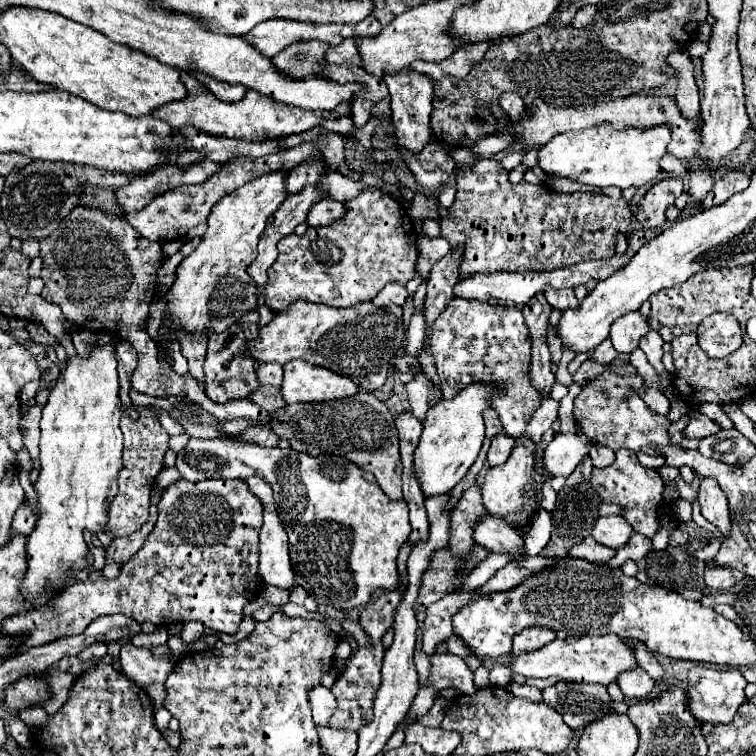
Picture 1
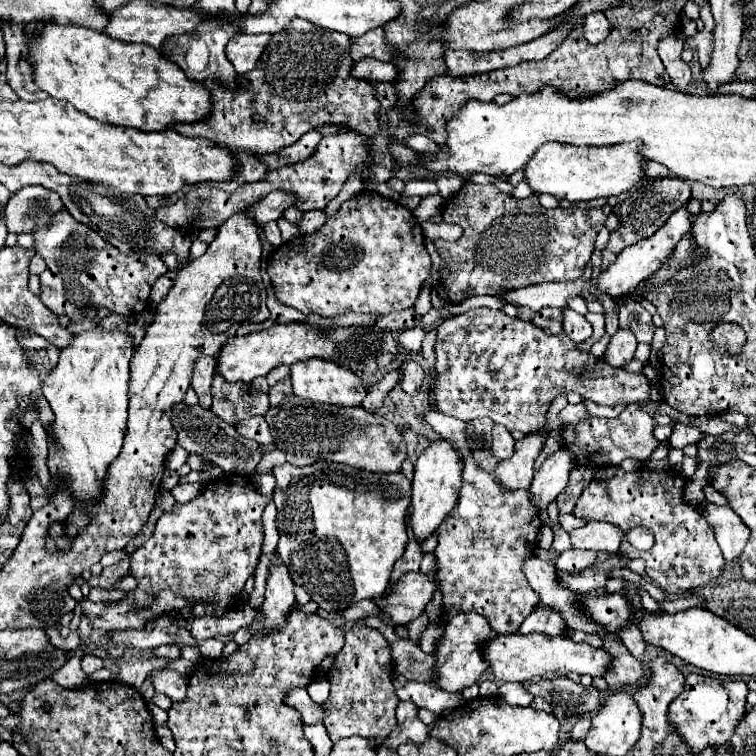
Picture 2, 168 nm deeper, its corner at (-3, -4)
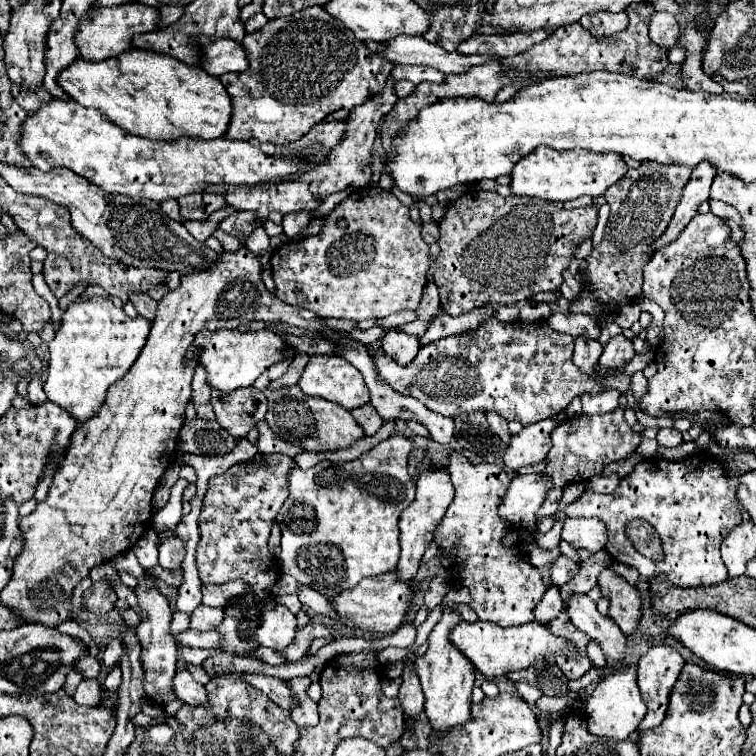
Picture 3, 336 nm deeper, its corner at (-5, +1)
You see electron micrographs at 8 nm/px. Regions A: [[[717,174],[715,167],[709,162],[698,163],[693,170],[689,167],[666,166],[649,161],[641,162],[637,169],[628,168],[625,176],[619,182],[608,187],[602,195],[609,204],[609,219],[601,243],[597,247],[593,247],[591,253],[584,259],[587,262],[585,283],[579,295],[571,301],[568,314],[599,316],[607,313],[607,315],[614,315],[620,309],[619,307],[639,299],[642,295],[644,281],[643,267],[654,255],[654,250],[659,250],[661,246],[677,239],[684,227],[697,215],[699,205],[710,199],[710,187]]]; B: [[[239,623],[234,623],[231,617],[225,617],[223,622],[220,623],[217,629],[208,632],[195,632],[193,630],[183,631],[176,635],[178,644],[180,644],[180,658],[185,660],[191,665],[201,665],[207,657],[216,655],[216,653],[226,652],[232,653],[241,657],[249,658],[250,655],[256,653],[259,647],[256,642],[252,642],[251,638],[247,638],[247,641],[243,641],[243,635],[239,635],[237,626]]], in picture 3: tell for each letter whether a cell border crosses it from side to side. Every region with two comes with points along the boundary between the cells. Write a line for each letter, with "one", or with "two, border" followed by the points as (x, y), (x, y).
A: two, border (692, 170), (687, 182), (681, 188), (680, 198), (664, 232), (651, 246), (653, 250)
B: two, border (180, 646), (211, 648), (218, 651)

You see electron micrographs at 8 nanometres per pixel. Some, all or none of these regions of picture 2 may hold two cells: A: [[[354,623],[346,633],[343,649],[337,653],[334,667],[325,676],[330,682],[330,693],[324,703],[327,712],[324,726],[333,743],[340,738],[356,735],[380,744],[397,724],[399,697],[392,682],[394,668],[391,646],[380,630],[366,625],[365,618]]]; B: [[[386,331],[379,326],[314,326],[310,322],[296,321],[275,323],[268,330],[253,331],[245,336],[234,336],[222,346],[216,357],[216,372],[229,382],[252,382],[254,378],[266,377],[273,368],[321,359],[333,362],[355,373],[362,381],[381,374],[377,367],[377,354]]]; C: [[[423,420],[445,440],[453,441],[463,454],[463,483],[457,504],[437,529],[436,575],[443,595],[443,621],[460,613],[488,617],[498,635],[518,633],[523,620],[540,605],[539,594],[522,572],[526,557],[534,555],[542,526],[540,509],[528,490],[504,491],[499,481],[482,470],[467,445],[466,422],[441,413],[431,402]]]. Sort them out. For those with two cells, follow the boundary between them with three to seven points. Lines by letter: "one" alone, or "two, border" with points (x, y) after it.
A: one
B: one
C: one

